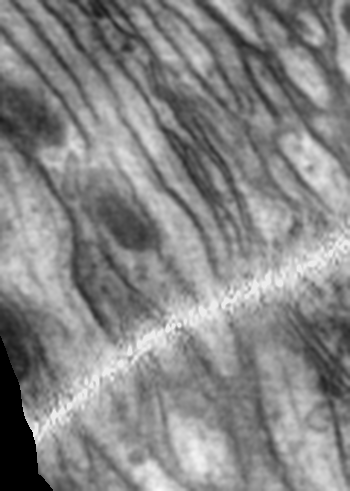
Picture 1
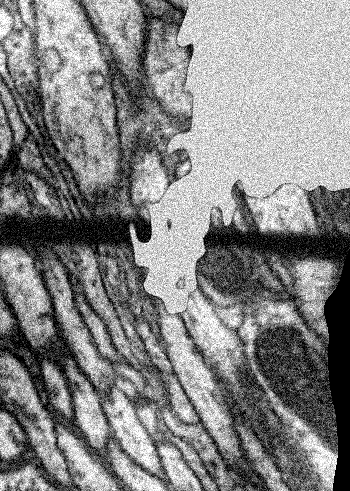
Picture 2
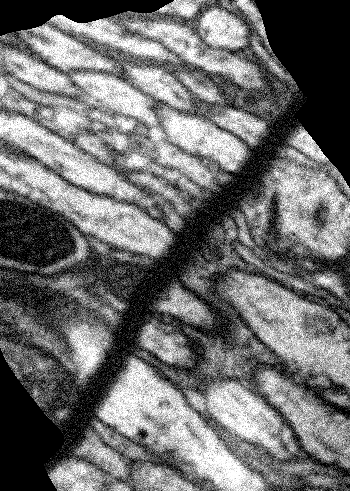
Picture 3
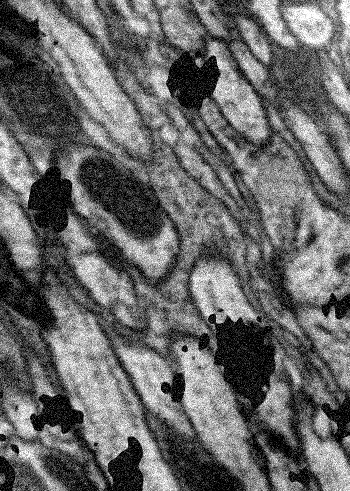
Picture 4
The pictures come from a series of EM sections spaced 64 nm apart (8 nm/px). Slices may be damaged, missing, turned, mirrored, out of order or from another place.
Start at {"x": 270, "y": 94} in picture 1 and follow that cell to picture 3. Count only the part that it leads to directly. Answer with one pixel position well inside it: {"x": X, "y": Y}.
{"x": 196, "y": 84}

